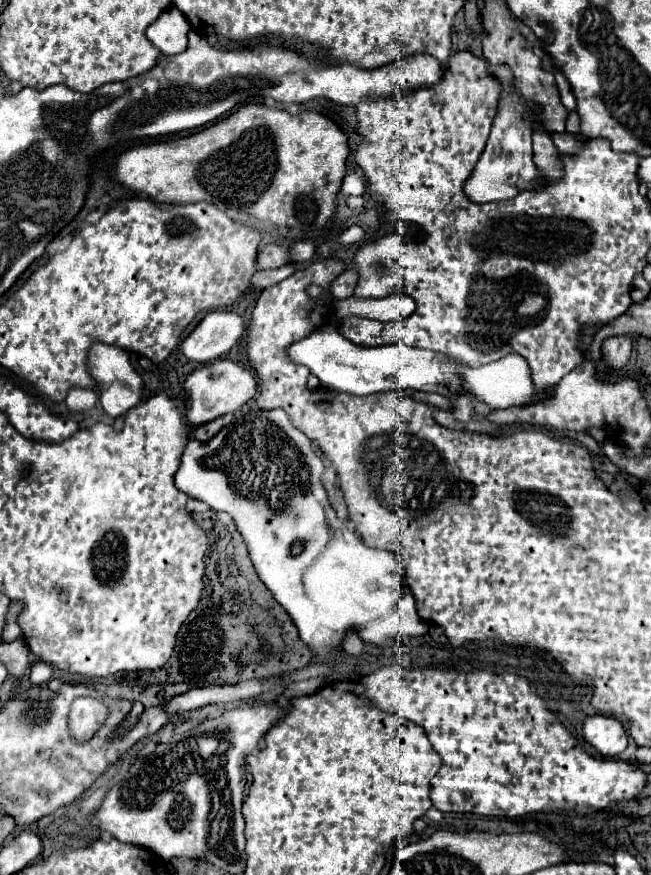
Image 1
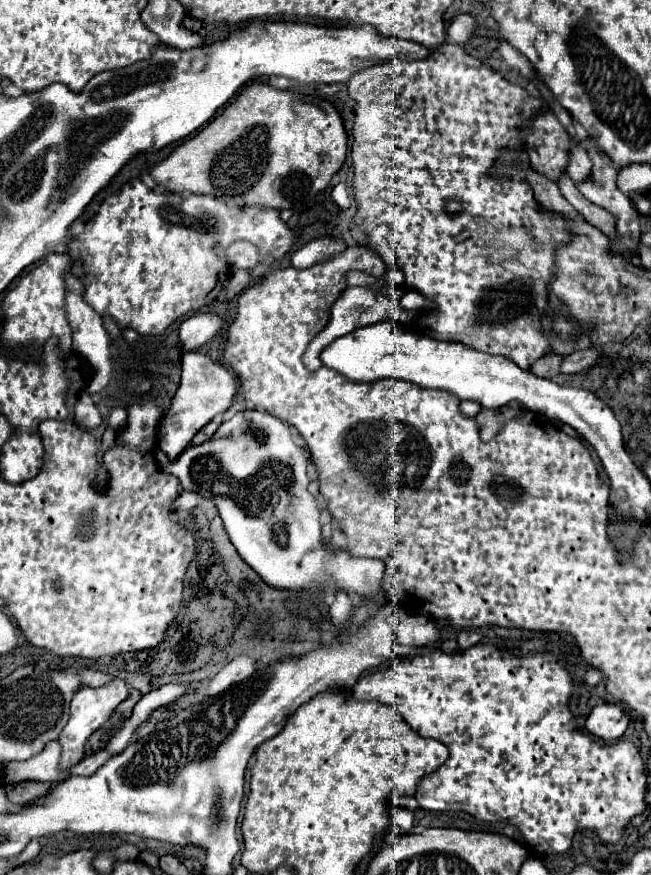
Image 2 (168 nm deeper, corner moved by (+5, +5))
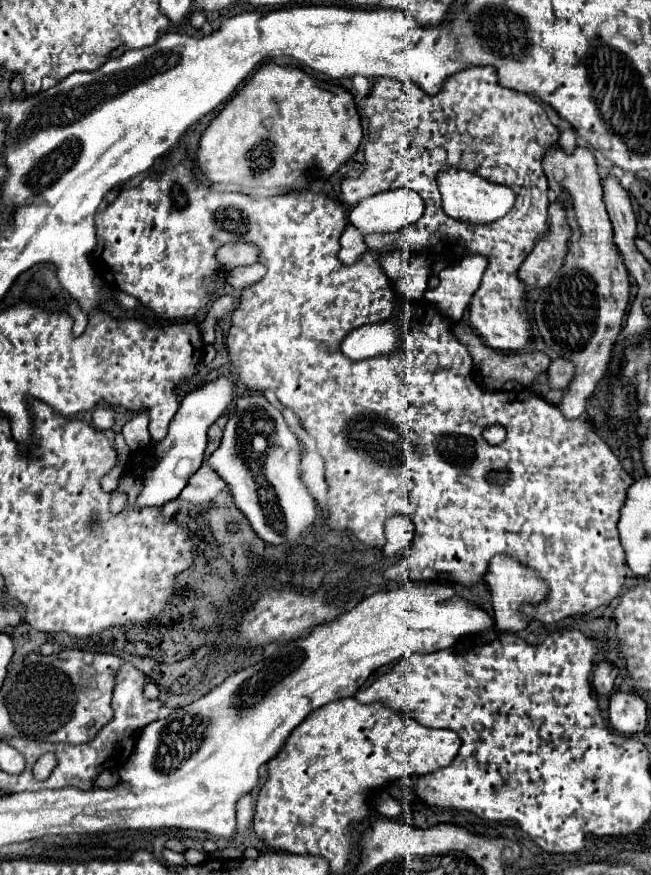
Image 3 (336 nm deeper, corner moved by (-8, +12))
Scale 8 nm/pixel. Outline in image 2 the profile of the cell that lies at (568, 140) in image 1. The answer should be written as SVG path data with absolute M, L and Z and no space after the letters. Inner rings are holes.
M573 145L571 155L569 155L569 177L573 179L573 183L581 185L581 181L591 175L591 167L593 163L587 151L581 145Z

